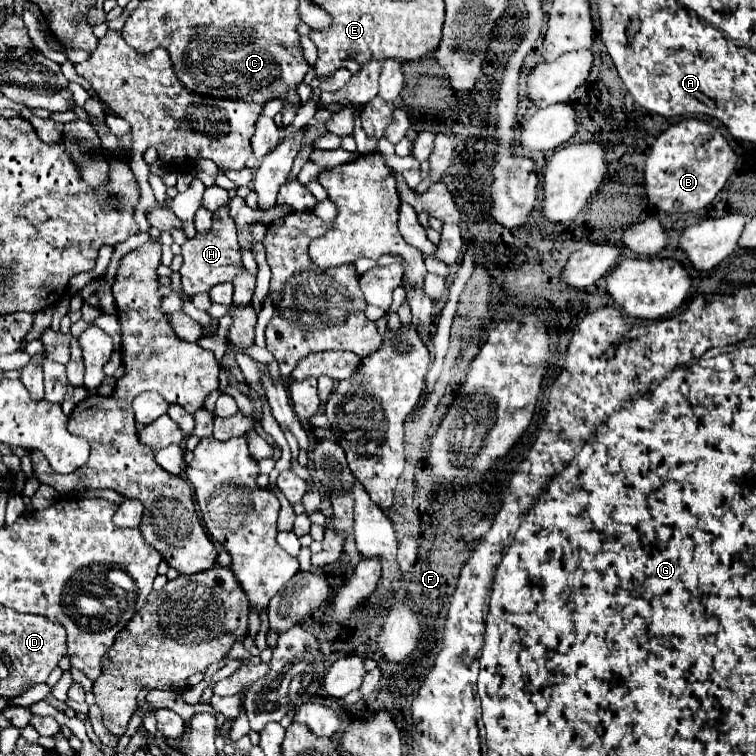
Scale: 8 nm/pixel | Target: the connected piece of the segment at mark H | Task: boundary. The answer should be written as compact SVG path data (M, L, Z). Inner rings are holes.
M220 206L212 214L212 228L208 234L196 234L194 238L188 238L182 244L182 290L188 296L194 296L198 292L208 292L212 286L220 282L230 282L234 276L242 272L242 248L238 242L238 230L234 220L230 218L228 206Z

